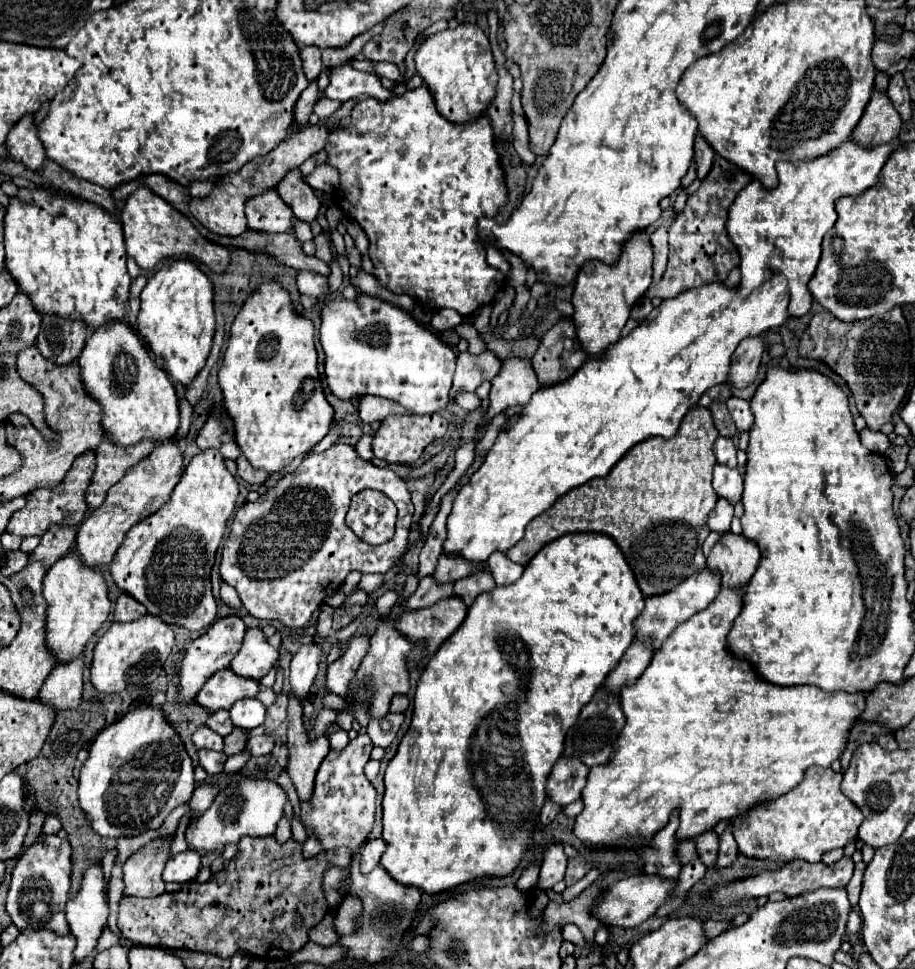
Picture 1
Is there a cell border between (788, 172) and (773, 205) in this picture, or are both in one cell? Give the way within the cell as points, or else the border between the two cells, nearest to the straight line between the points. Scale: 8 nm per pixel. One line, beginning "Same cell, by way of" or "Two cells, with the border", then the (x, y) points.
Same cell, by way of (780, 204)

